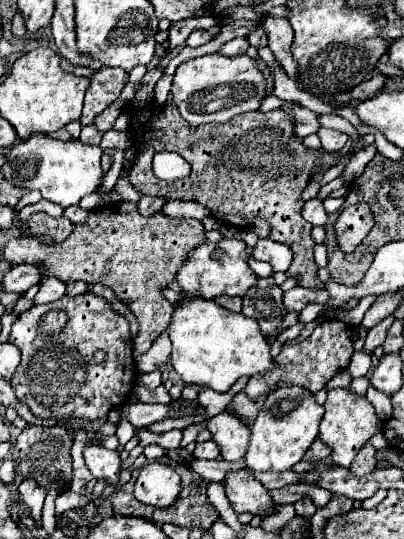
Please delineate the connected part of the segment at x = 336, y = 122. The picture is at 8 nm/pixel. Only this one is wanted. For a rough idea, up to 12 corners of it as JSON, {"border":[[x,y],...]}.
{"border":[[318,115],[322,127],[340,129],[358,143],[358,131],[340,115]]}

